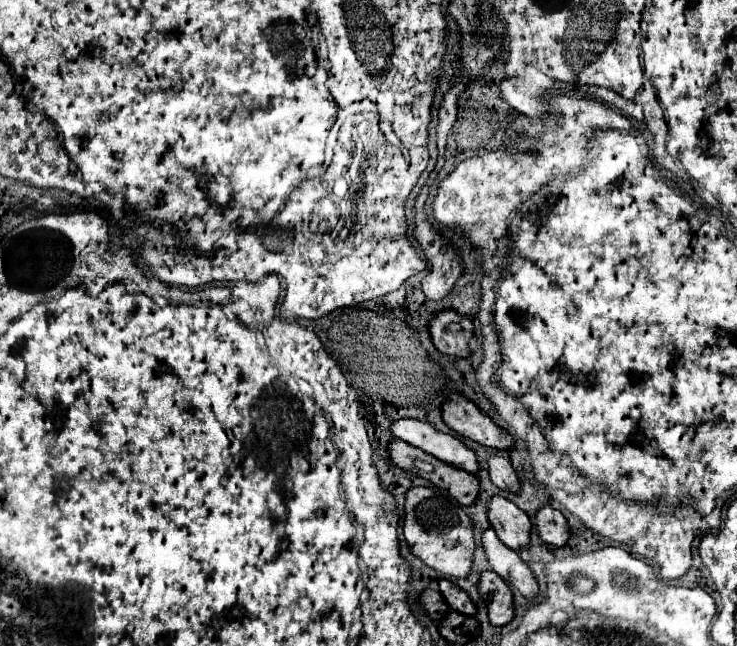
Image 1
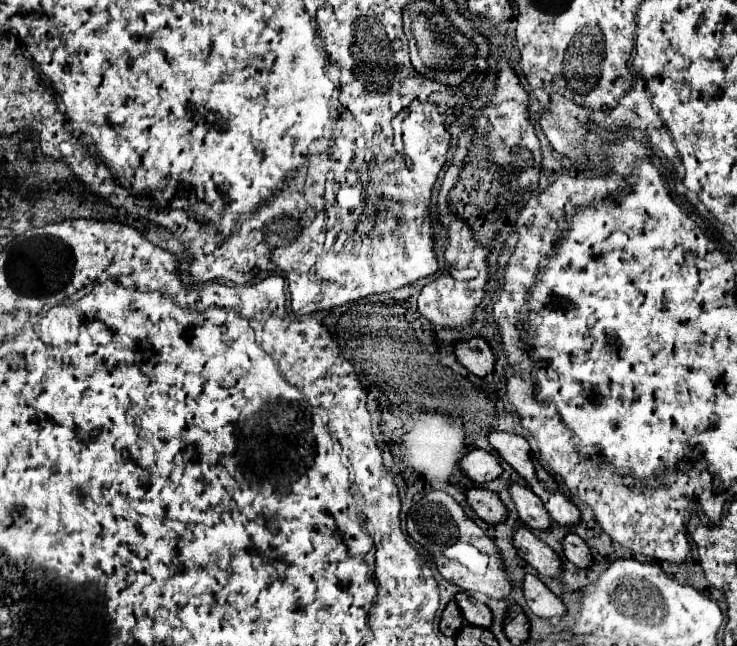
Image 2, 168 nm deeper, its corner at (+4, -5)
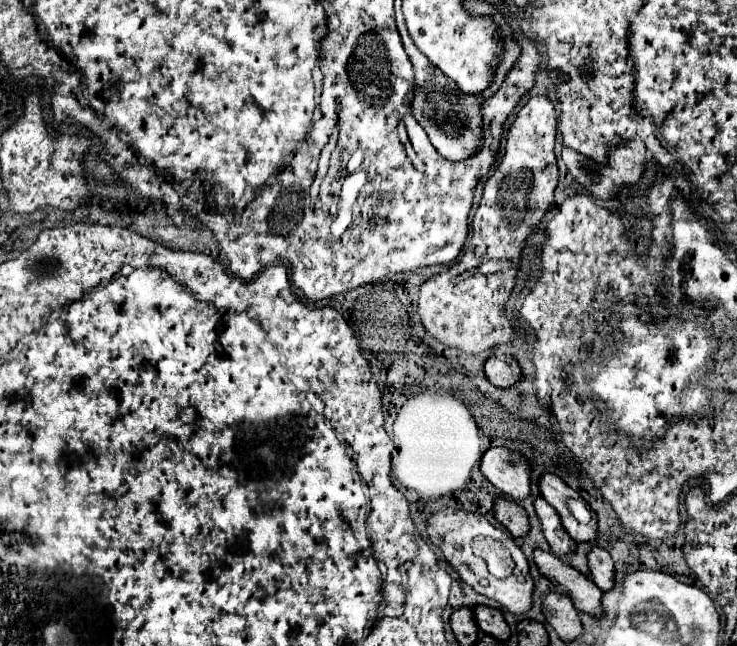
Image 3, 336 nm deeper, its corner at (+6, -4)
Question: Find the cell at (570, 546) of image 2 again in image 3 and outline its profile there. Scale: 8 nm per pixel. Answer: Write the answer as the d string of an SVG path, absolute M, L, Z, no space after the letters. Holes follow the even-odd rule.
M592 547L588 553L588 565L592 571L592 581L602 589L610 591L614 587L614 561L608 551L600 547Z

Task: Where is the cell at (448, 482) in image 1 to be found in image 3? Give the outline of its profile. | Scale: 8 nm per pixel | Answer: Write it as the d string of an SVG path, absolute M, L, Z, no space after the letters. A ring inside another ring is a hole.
M498 499L494 505L494 513L498 523L502 523L512 537L524 537L530 531L530 523L528 523L528 513L516 505L514 501L508 499Z

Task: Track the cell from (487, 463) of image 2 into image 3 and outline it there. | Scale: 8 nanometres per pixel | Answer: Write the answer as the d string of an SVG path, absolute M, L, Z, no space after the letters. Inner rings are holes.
M492 447L482 457L484 477L510 499L526 499L530 495L532 463L508 447Z

